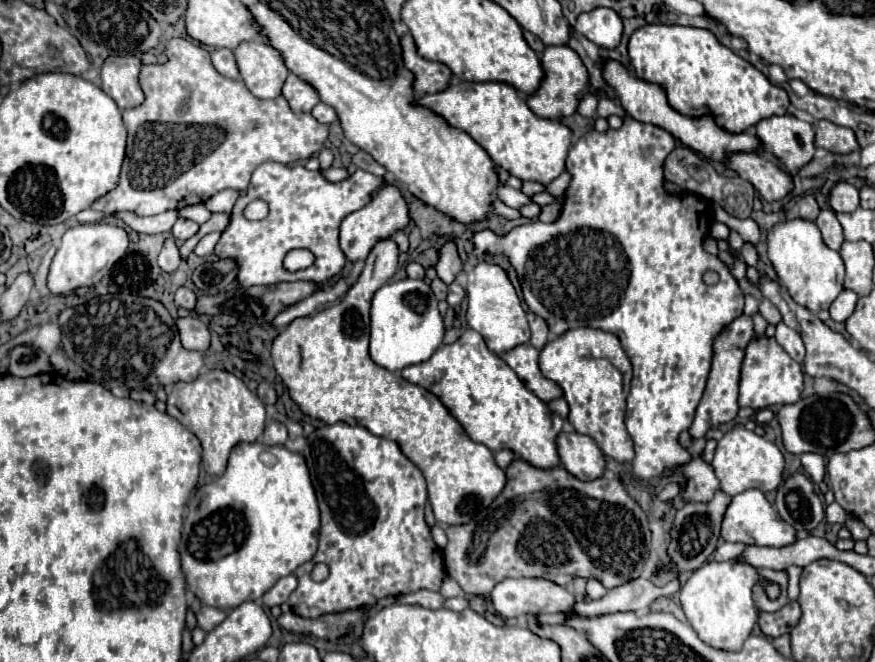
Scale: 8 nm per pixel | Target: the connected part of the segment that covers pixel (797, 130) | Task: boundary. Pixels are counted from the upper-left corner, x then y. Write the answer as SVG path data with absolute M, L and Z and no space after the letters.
M769 116L757 122L755 136L763 144L763 156L775 158L787 174L807 166L815 156L815 130L797 116Z

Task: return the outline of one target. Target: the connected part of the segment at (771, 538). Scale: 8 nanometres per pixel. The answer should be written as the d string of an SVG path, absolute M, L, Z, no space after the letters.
M745 490L731 498L725 514L723 514L723 540L727 542L745 542L757 546L787 546L795 542L795 530L783 522L773 506L767 502L761 490Z

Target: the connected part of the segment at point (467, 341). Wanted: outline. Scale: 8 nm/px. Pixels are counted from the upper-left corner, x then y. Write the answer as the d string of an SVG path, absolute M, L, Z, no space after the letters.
M465 330L451 346L439 346L427 362L407 366L401 376L435 394L473 442L485 444L493 452L509 448L517 458L535 468L547 470L559 466L557 436L561 434L563 420L527 390L497 354L487 350L475 330Z

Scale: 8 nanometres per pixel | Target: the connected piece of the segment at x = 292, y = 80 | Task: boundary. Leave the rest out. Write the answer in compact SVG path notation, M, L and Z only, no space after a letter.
M289 74L287 82L283 86L283 96L287 98L289 106L295 112L311 112L311 108L319 102L319 94L315 92L315 88L311 88L311 84L307 84L303 78Z

